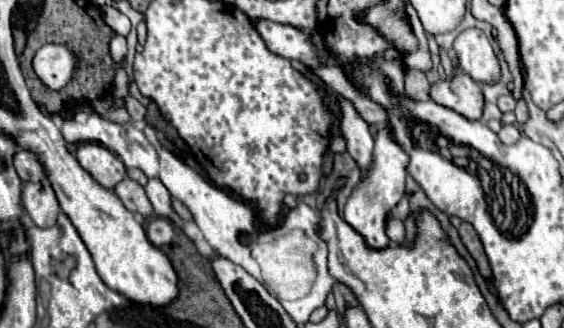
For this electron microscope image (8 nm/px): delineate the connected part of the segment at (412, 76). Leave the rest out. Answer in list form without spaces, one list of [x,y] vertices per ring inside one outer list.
[[[407,69],[407,81],[405,81],[405,91],[407,97],[427,101],[429,99],[429,81],[419,69]]]

